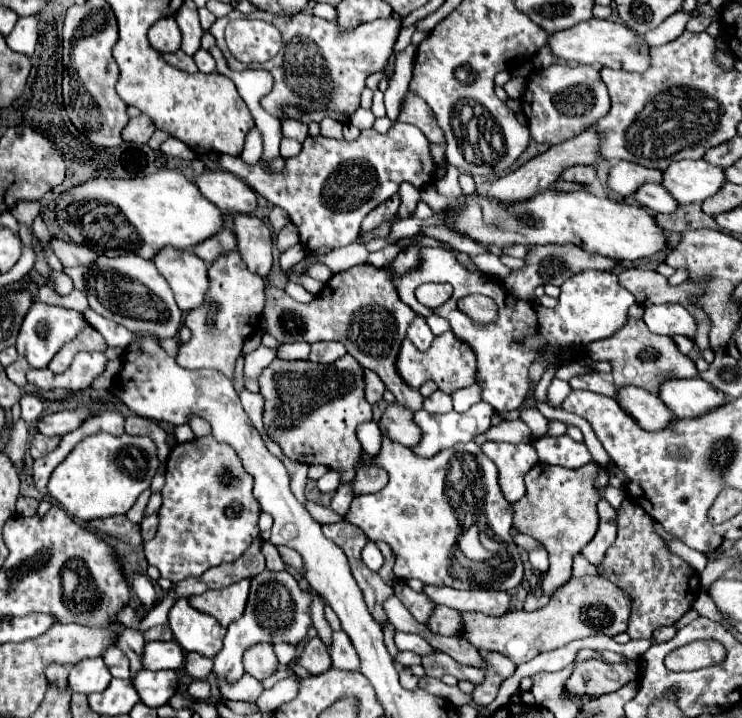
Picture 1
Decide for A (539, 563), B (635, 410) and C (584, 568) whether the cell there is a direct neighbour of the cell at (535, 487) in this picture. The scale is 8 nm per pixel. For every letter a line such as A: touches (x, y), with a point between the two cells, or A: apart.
A: touches (548, 557)
B: apart
C: touches (573, 561)

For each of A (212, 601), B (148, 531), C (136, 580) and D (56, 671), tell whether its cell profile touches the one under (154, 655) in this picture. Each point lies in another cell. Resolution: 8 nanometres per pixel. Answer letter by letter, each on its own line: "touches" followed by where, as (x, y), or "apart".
A: apart
B: apart
C: apart
D: apart

